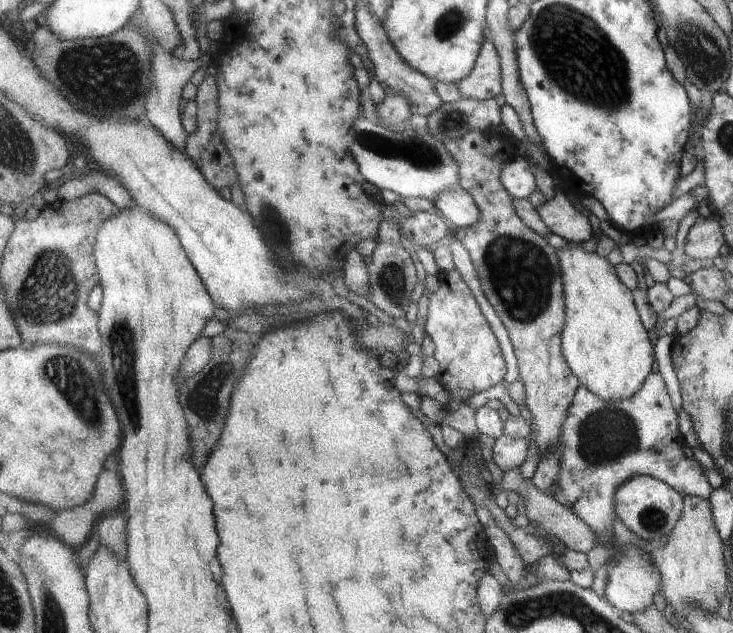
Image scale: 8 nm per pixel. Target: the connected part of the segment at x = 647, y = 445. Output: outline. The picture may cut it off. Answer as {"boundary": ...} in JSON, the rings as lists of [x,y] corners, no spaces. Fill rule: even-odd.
{"boundary":[[[650,372],[643,380],[642,387],[630,398],[619,401],[605,401],[585,386],[579,386],[574,404],[570,407],[562,434],[551,452],[559,454],[559,474],[556,480],[558,491],[554,500],[585,520],[586,524],[609,545],[612,540],[612,524],[615,520],[615,495],[621,484],[633,476],[654,477],[657,481],[674,489],[682,498],[693,496],[706,500],[712,494],[711,486],[705,477],[705,470],[688,452],[680,434],[676,411],[673,409],[663,380],[657,372]]]}

